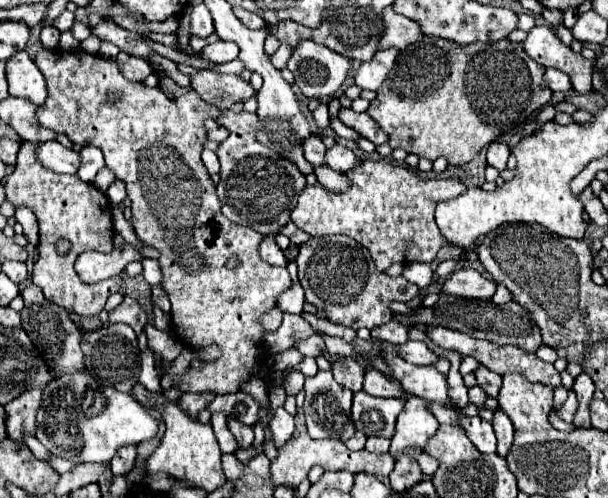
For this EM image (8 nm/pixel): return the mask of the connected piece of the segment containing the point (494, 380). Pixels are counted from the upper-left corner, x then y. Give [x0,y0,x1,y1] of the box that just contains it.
[474,367,502,397]

